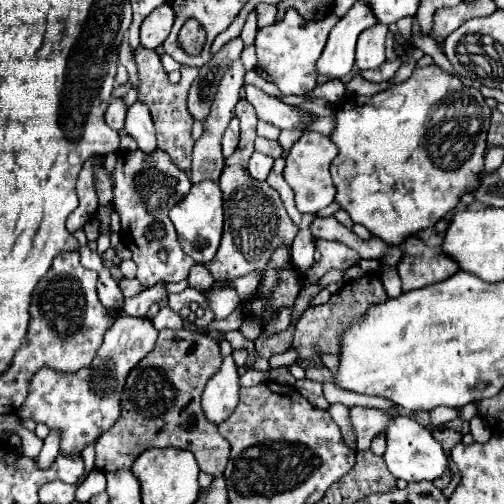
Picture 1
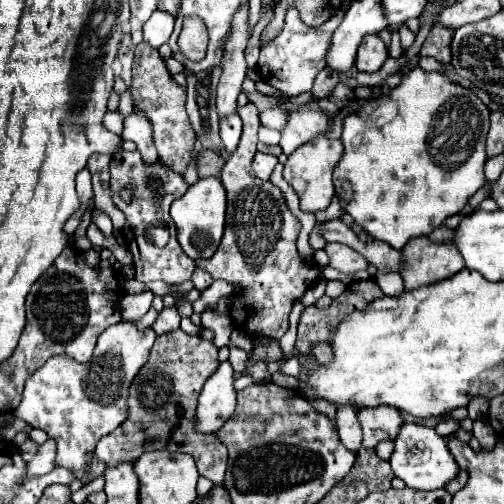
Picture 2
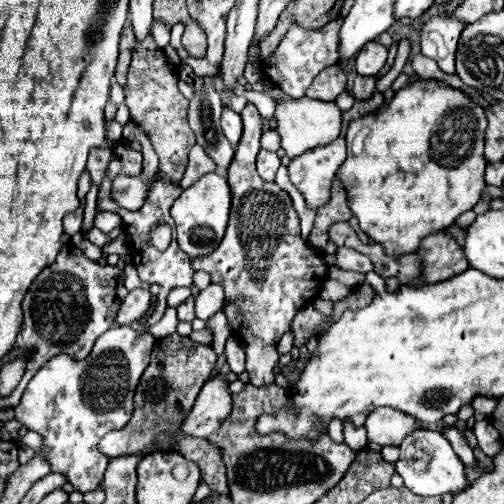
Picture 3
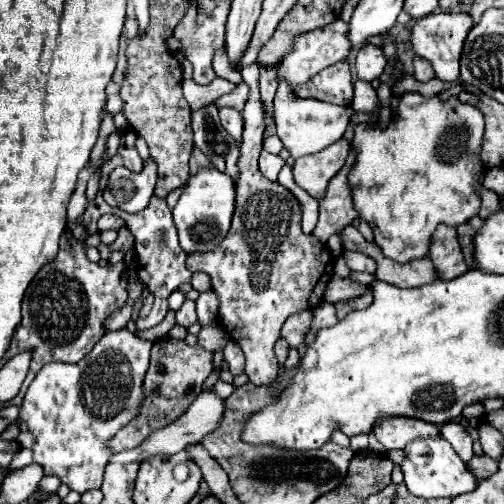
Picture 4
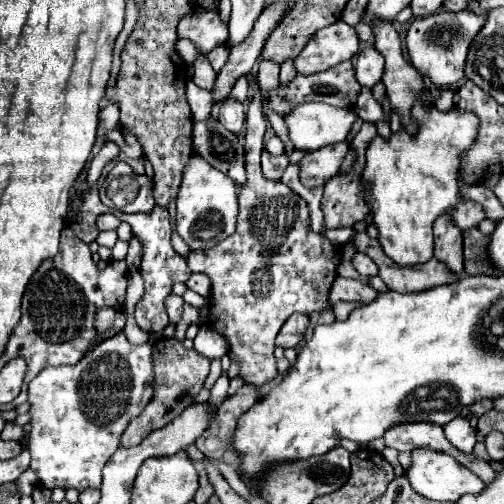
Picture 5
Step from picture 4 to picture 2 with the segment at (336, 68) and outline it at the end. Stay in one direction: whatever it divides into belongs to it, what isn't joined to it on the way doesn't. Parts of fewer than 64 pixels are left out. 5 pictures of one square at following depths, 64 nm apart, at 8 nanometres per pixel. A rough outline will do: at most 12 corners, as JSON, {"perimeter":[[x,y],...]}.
{"perimeter":[[324,68],[316,80],[314,98],[326,98],[338,84],[336,72]]}

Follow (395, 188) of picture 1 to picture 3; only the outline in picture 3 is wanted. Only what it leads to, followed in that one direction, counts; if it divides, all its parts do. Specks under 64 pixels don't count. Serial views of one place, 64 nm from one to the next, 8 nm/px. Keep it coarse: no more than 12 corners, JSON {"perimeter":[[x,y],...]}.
{"perimeter":[[416,74],[336,178],[390,256],[474,208],[486,110]]}

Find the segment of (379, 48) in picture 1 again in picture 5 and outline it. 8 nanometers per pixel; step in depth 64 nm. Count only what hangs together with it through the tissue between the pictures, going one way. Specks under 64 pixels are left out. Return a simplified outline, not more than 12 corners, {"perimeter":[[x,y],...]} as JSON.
{"perimeter":[[374,46],[358,52],[358,82],[372,88],[382,78],[384,56]]}

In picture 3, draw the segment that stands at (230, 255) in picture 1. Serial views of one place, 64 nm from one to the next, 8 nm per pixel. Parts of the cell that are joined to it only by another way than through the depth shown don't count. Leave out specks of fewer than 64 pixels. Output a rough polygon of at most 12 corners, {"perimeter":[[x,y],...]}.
{"perimeter":[[262,116],[228,166],[230,220],[192,260],[224,286],[254,386],[328,266],[288,194],[256,172]]}

